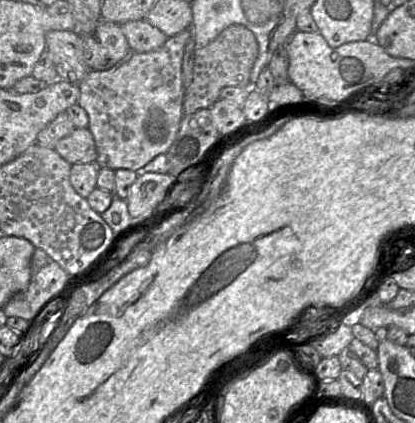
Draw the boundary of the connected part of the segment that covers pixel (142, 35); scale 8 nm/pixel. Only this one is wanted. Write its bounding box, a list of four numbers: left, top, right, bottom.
[117,20,167,53]

